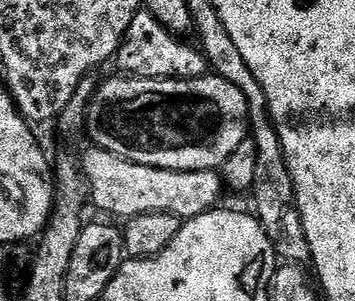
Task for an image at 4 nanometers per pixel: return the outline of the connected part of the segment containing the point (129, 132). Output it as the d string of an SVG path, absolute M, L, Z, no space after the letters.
M123 73L117 74L117 76L117 79L108 79L104 84L101 82L97 86L92 95L92 100L88 102L86 131L87 134L92 134L91 142L95 146L106 149L126 161L138 165L150 165L158 169L170 169L171 171L216 171L223 168L225 161L230 157L230 153L234 153L234 149L238 149L238 145L242 145L242 141L249 138L250 124L246 97L242 93L242 89L230 85L230 81L226 81L221 75L209 73L197 79L138 79Z

